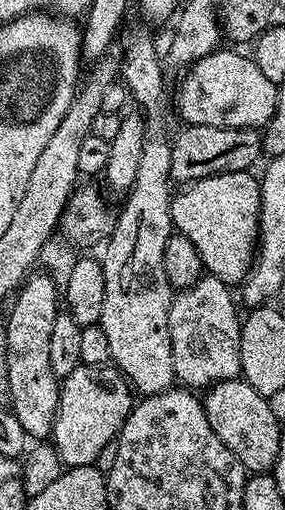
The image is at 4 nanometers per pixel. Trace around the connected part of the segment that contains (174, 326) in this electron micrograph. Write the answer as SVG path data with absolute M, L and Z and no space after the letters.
M204 275L191 289L181 290L170 305L168 335L172 339L174 376L191 391L205 391L224 381L235 380L242 372L242 323L235 294L233 297L230 293L233 293L231 286L220 279Z

